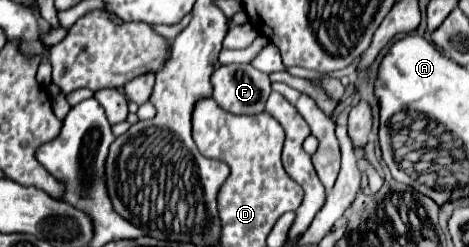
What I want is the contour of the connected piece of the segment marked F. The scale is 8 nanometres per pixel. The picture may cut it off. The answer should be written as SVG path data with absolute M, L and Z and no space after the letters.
M250 64L218 66L212 74L214 100L232 114L260 114L270 94L268 74Z

